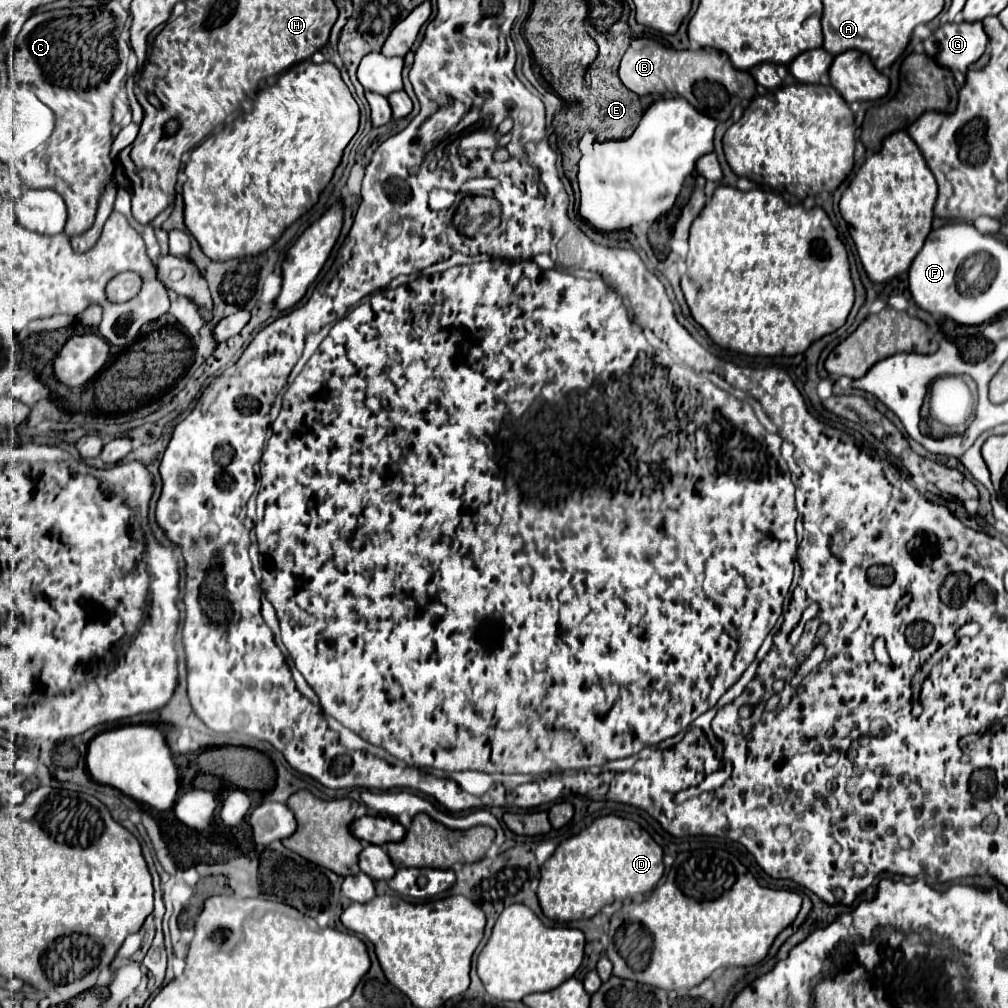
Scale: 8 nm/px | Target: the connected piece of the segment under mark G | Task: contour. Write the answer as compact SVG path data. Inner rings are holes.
M962 22L962 24L942 24L930 38L924 40L926 54L954 72L958 86L964 84L968 66L976 62L988 44L982 22Z

